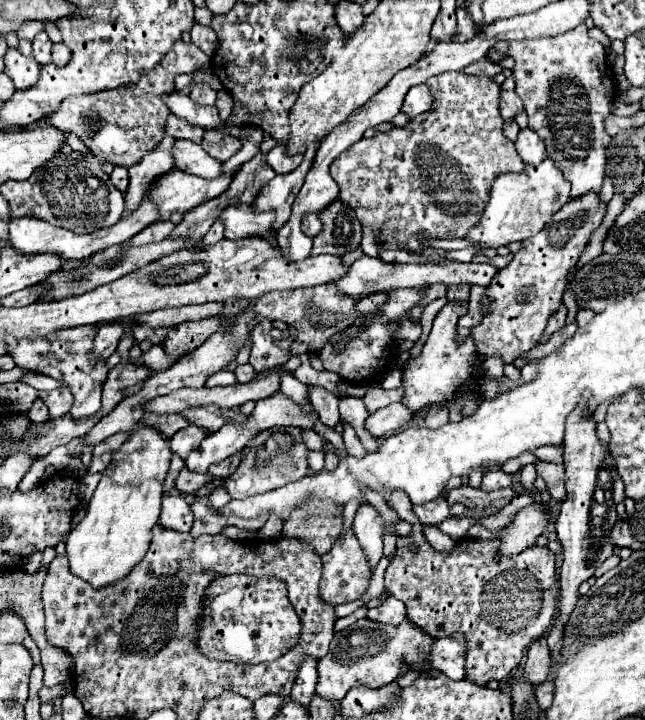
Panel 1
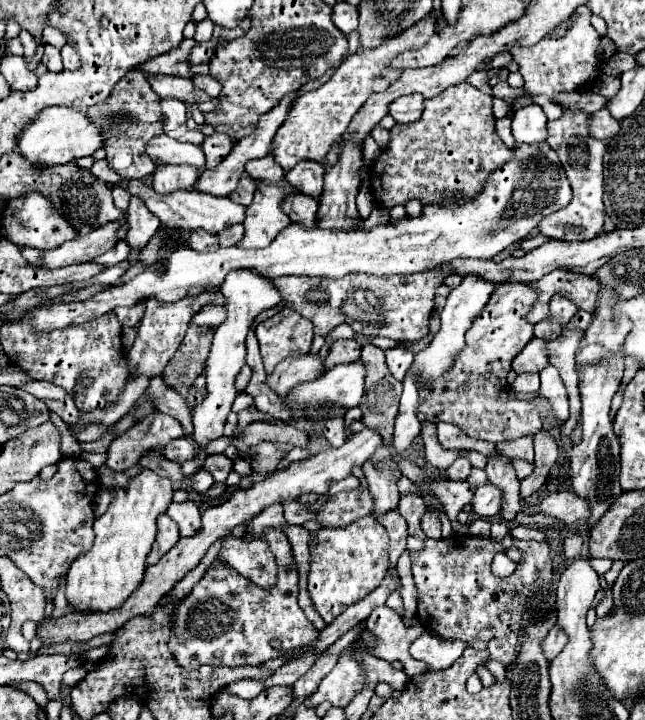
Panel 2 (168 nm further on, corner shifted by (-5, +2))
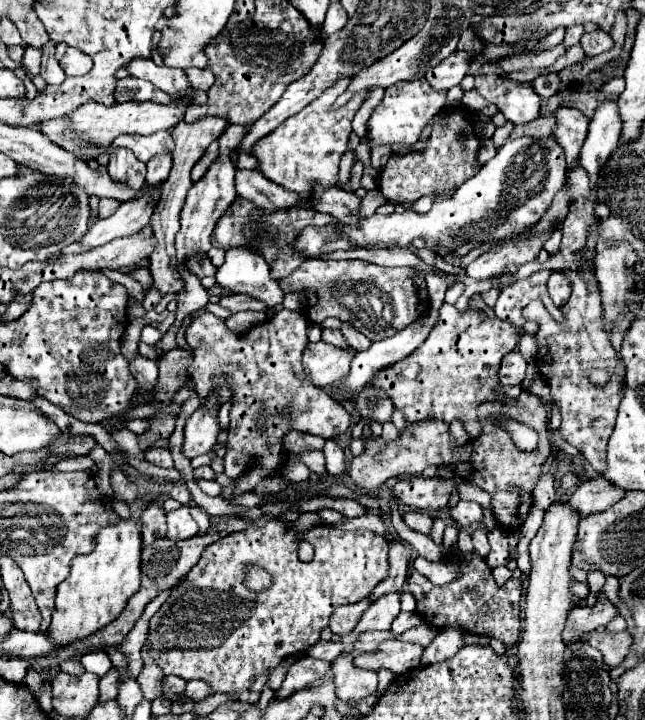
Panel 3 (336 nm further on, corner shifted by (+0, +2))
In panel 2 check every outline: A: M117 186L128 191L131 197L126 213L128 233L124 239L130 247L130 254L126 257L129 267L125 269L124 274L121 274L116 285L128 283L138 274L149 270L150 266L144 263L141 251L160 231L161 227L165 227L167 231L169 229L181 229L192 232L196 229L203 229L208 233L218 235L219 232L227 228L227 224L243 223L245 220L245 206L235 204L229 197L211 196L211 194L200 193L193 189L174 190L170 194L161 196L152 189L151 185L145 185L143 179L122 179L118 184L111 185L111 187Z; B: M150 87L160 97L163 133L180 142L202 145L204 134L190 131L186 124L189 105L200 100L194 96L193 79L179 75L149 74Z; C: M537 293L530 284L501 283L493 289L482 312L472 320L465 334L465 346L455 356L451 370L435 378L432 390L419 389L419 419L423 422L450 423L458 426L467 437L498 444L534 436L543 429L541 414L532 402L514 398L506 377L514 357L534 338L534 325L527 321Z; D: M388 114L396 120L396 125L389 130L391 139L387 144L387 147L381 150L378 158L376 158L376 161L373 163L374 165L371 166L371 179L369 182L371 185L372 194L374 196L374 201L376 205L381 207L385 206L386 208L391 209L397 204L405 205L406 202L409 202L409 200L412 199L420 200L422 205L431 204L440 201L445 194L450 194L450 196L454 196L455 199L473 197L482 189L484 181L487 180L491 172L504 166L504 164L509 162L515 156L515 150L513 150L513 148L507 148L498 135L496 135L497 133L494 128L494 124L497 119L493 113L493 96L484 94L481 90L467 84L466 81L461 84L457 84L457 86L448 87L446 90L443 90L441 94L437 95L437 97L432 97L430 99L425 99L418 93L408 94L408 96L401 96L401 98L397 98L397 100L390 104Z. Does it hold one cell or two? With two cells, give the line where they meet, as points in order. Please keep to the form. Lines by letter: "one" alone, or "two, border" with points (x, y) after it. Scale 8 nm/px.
A: two, border (131, 195), (136, 194), (143, 201), (147, 209), (159, 219), (161, 226)
B: two, border (160, 97), (177, 98), (187, 106)
C: one
D: two, border (425, 99), (422, 102), (422, 113), (418, 120), (396, 125)

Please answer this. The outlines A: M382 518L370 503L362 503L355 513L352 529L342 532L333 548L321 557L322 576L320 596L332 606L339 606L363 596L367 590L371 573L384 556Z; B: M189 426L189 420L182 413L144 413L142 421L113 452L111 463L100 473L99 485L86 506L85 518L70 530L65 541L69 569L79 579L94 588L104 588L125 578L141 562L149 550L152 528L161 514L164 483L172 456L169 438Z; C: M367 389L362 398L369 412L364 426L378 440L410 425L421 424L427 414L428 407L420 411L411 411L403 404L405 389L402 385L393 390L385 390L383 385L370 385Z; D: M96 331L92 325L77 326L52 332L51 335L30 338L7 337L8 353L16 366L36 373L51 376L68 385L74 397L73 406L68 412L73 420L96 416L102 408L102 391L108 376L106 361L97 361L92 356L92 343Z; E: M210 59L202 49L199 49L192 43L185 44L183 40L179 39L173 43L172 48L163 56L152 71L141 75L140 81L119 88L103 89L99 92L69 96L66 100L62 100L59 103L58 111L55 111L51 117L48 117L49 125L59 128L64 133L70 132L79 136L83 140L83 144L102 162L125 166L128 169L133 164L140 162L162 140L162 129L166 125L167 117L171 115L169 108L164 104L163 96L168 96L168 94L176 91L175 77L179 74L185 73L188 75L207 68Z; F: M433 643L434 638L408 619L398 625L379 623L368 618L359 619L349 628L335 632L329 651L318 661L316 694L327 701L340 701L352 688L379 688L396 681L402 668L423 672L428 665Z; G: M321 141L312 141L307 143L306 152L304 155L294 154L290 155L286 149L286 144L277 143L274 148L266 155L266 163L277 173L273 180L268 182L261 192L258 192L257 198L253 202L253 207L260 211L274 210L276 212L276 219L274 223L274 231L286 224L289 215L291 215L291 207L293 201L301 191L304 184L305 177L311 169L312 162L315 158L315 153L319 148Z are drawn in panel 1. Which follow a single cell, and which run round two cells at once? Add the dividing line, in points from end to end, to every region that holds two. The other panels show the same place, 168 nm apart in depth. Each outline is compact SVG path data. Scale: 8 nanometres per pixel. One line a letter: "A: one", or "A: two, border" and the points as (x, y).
A: two, border (352, 529), (362, 549), (362, 554), (366, 559), (367, 567), (371, 571)
B: two, border (142, 421), (144, 420), (156, 427), (168, 438)
C: two, border (401, 401), (391, 402), (369, 414)
D: one
E: one
F: one
G: two, border (304, 155), (291, 171), (277, 174)

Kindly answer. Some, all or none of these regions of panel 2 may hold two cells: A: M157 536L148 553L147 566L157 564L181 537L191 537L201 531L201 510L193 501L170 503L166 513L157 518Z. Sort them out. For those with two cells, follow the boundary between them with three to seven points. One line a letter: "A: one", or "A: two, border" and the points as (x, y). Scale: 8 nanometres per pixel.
A: two, border (167, 512), (167, 515), (176, 524), (180, 537)

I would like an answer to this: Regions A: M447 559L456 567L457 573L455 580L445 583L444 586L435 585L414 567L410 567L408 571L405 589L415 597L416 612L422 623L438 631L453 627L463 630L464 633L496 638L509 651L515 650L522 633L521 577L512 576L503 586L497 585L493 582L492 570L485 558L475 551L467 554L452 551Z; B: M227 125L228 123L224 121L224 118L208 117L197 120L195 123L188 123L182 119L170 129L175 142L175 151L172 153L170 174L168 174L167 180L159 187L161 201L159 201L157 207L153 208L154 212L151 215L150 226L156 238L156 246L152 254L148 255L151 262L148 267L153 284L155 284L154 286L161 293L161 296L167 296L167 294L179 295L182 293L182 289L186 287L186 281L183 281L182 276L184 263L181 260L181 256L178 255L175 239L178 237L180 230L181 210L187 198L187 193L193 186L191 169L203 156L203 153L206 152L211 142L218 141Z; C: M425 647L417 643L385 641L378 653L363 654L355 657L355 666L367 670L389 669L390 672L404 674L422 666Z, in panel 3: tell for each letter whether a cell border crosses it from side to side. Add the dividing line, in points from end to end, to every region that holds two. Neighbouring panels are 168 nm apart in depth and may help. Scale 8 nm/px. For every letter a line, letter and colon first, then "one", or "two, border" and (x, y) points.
A: one
B: one
C: one

